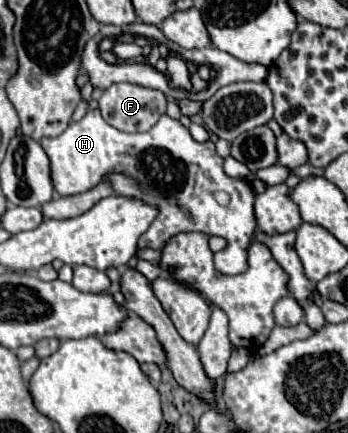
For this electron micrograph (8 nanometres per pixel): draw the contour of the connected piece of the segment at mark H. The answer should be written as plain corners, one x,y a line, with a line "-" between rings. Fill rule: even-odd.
89,109
81,121
73,121
59,137
45,137
41,139
41,147
45,149
49,161
51,161
51,181
59,195
77,195
91,187
95,187
101,179
109,179
115,185
115,193
143,199
145,203
157,205
159,215
151,223
151,227
141,235
139,247
141,249
161,249
173,235
177,233
189,233
189,231
201,231
205,235
219,235
227,241
227,246
214,254
214,265
217,271
225,275
239,275
247,271
247,249
253,243
255,235
255,213
253,213
253,201
255,193
251,183
227,177
223,171
223,157
217,155
213,141
197,143
189,129
183,127
177,119
171,119
169,115
163,115
149,131
145,133
125,133
115,127
111,127
99,113
99,109
-
224,192
229,201
215,201
215,193

